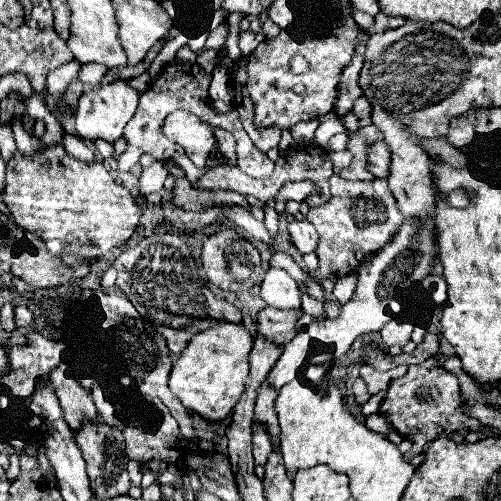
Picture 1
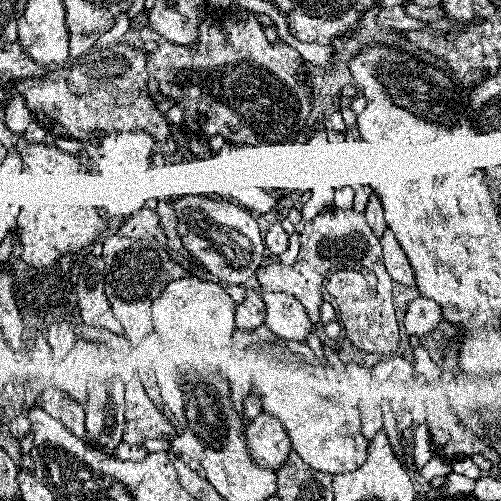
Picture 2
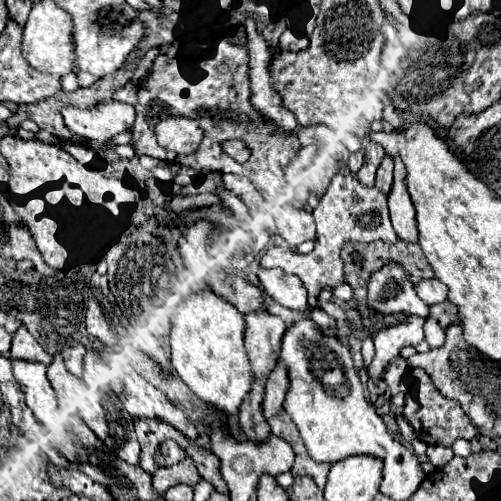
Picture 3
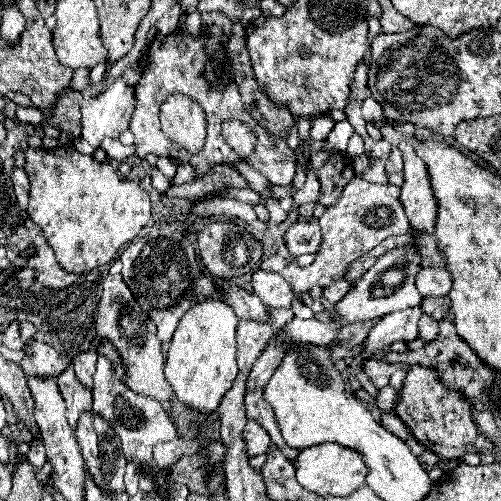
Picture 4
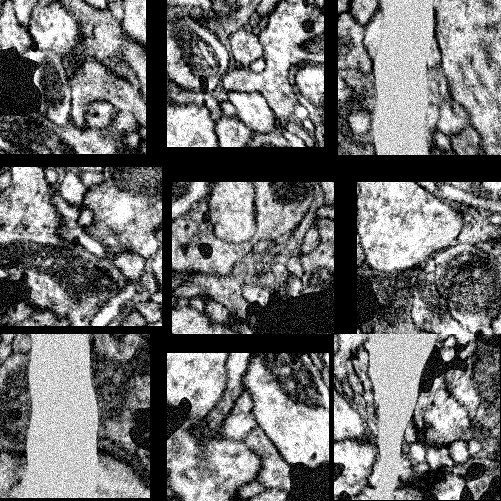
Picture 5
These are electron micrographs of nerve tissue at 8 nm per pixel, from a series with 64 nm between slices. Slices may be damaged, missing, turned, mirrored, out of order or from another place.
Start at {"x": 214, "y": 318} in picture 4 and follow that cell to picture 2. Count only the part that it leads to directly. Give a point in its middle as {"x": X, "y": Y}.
{"x": 194, "y": 315}

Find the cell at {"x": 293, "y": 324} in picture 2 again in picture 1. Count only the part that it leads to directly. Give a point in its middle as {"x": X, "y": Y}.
{"x": 280, "y": 290}

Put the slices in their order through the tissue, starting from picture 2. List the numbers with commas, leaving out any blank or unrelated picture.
2, 5, 3, 4, 1

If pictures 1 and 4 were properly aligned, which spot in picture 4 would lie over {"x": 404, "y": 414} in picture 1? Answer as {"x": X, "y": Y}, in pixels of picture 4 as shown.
{"x": 419, "y": 421}

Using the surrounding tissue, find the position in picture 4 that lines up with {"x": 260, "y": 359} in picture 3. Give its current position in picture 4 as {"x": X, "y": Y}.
{"x": 245, "y": 353}

